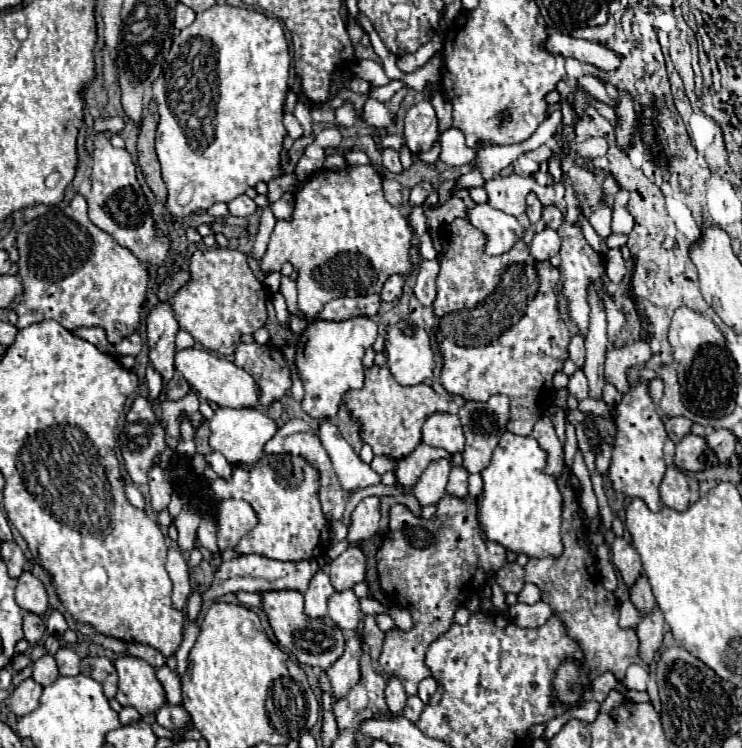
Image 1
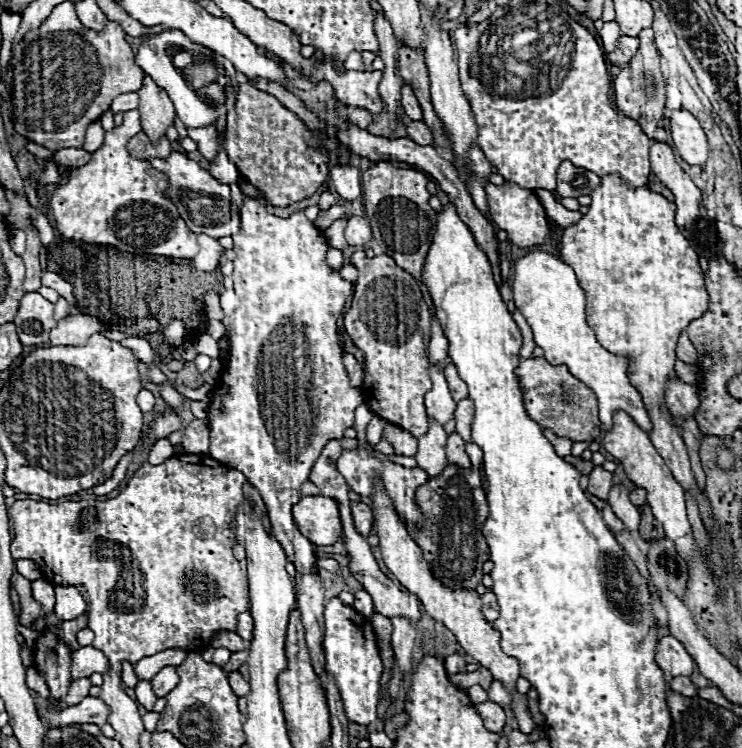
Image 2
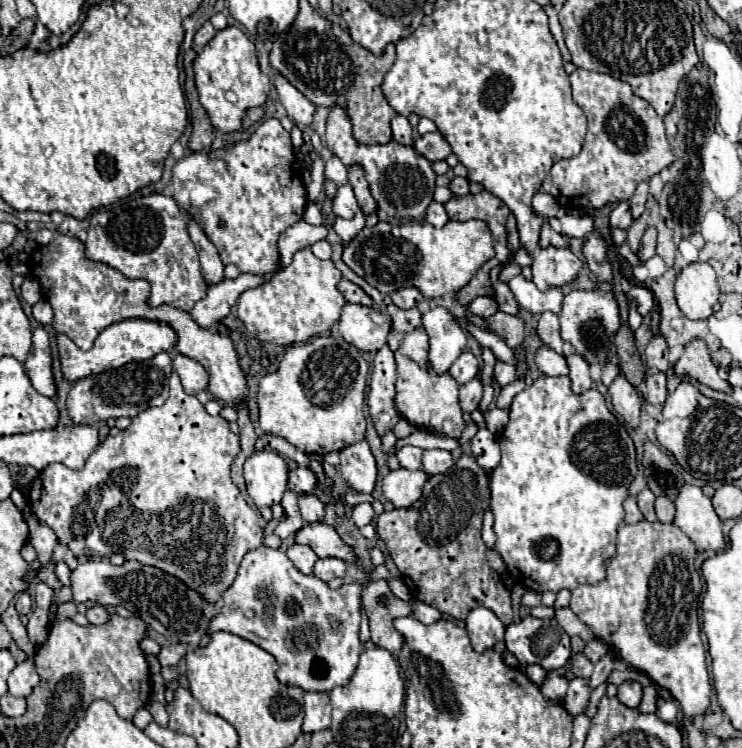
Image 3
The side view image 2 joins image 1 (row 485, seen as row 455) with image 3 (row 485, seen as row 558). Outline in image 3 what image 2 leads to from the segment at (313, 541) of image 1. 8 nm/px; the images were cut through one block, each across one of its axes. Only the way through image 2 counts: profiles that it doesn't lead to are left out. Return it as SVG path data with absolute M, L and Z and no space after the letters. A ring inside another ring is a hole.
M298 466L296 470L290 472L288 488L292 488L296 494L312 492L312 490L316 488L316 474L314 474L310 468L302 468L302 466Z

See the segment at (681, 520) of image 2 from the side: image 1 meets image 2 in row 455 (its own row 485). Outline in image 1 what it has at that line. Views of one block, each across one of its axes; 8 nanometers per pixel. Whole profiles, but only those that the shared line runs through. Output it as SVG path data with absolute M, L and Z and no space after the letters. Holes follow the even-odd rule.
M640 368L628 370L628 382L630 382L628 394L624 394L622 402L616 404L614 408L616 438L614 438L614 456L608 470L608 480L612 482L612 488L616 492L630 498L638 496L646 502L646 506L652 512L658 512L662 506L658 486L666 470L664 452L662 452L666 442L666 430L660 414L656 412L656 404L650 398L648 380L640 380Z

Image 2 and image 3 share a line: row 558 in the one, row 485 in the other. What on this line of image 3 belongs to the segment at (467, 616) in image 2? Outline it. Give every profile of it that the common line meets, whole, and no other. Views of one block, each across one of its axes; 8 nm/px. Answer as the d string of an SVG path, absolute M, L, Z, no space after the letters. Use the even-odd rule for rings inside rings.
M398 468L382 480L382 492L396 508L408 508L420 498L426 480L428 474L424 470L412 472L406 468Z

